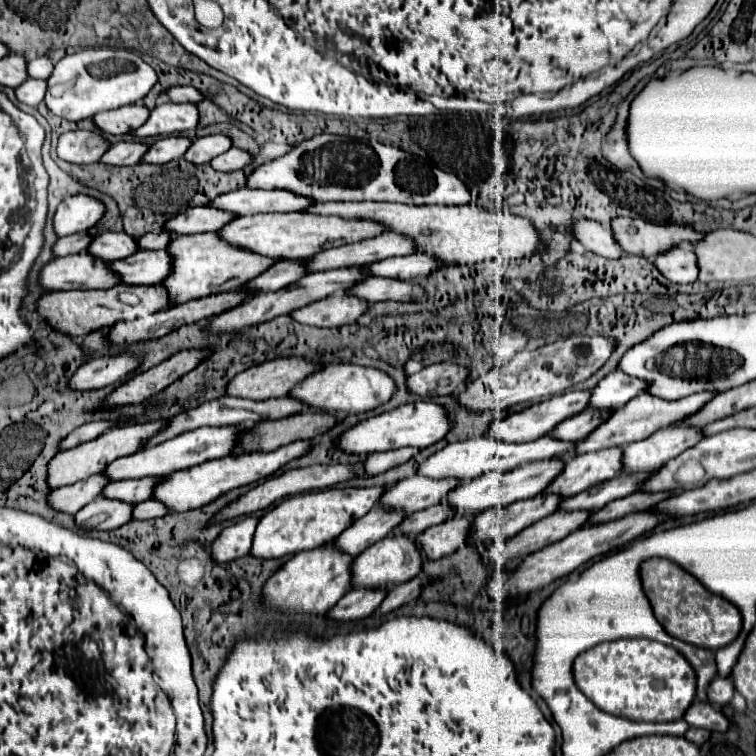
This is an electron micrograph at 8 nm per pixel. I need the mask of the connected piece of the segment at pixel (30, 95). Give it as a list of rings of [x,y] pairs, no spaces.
[[[28,79],[16,89],[16,97],[26,105],[42,103],[46,95],[46,81],[44,79]]]

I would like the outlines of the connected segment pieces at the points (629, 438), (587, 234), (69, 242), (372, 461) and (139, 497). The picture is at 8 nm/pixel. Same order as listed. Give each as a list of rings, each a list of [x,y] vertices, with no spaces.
[[[698,391],[698,393],[682,397],[678,401],[666,401],[666,399],[658,399],[654,395],[634,397],[630,403],[626,403],[618,411],[614,411],[612,417],[606,423],[602,423],[598,429],[594,429],[590,433],[590,437],[580,441],[574,453],[560,455],[560,459],[580,455],[580,453],[588,453],[588,451],[606,449],[606,447],[626,447],[626,445],[630,445],[634,441],[642,441],[642,439],[650,437],[654,431],[658,431],[658,429],[662,429],[666,425],[674,425],[674,423],[678,423],[682,419],[688,419],[690,415],[694,415],[694,411],[700,411],[710,399],[714,399],[714,395],[718,395],[718,391]]]
[[[580,219],[572,225],[572,233],[588,251],[592,251],[596,255],[602,255],[606,259],[620,259],[624,255],[624,251],[618,247],[618,243],[614,243],[612,231],[608,227],[602,227],[596,221]]]
[[[74,233],[70,237],[60,237],[58,243],[54,245],[54,255],[64,257],[64,255],[86,251],[86,247],[90,247],[92,239],[94,237],[90,233]]]
[[[404,447],[404,449],[384,451],[384,453],[372,453],[364,459],[364,467],[370,475],[386,473],[390,467],[398,467],[398,463],[406,463],[406,459],[412,459],[418,451],[420,451],[418,447]]]
[[[142,477],[142,479],[130,479],[130,481],[112,481],[104,489],[104,497],[120,499],[126,503],[142,503],[146,499],[152,499],[152,487],[158,487],[158,477]]]

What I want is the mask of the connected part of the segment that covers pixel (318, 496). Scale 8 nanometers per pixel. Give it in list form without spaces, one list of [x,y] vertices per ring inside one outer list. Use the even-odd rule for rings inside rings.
[[[368,487],[368,489],[326,489],[318,493],[306,493],[306,495],[294,495],[286,501],[282,501],[278,507],[268,511],[254,533],[252,543],[252,555],[262,559],[276,559],[284,555],[294,555],[306,549],[314,549],[322,543],[334,541],[346,527],[350,527],[356,519],[366,515],[370,509],[378,505],[378,499],[386,493],[388,487]]]

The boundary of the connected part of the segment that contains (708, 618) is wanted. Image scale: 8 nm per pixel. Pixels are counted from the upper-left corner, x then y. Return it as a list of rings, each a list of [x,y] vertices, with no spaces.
[[[652,557],[640,565],[640,575],[644,593],[650,599],[656,619],[672,637],[712,651],[730,645],[738,637],[742,629],[742,615],[736,605],[722,599],[720,595],[710,593],[694,575],[684,571],[678,563],[662,557]]]

